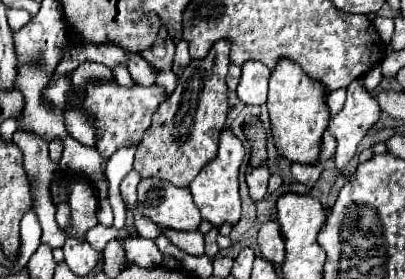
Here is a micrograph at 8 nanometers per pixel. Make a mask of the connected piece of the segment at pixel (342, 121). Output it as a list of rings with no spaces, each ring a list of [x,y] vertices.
[[[356,79],[350,83],[348,99],[344,109],[330,121],[330,131],[338,141],[336,149],[336,167],[344,169],[350,159],[356,155],[358,143],[364,139],[368,129],[378,121],[380,107],[378,101],[362,91],[362,81]]]

